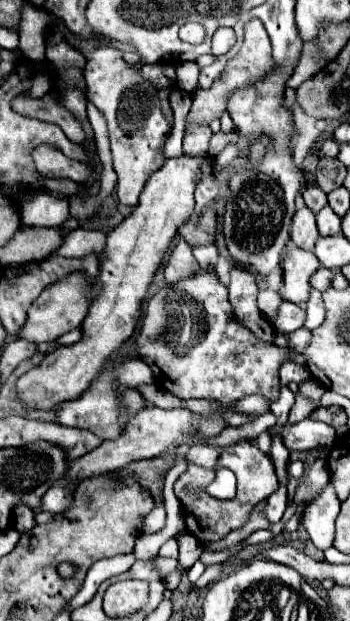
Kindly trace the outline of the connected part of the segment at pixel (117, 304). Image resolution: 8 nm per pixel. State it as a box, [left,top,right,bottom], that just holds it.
[16,156,204,410]

